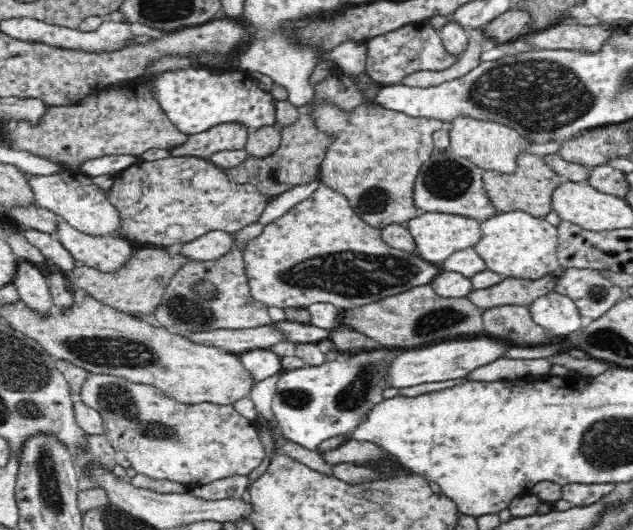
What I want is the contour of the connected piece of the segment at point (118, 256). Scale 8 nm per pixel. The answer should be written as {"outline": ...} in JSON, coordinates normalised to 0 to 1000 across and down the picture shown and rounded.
{"outline":[[[100,413],[88,430],[88,449],[104,466],[125,500],[158,513],[186,513],[201,502],[213,475],[201,451],[180,445],[142,445],[120,434]]]}

